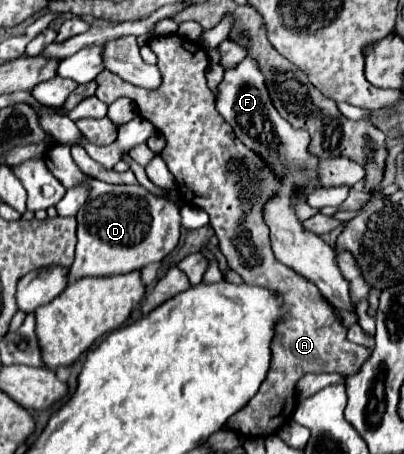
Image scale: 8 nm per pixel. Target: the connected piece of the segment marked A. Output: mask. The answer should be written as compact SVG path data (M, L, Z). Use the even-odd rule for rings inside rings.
M180 35L152 37L150 49L156 53L158 69L162 73L162 85L158 89L134 87L134 85L122 81L118 75L104 69L96 77L96 81L98 81L96 97L108 105L120 97L128 97L136 103L138 115L142 119L150 121L166 139L166 147L162 149L160 157L164 159L170 173L174 175L178 191L182 193L180 195L182 201L188 205L196 205L210 215L210 227L214 229L216 237L220 239L220 251L224 253L228 267L232 271L236 271L244 279L244 283L272 289L272 291L276 291L280 301L286 303L286 313L280 317L280 321L276 323L276 329L274 329L272 361L270 361L270 371L266 375L266 381L262 381L262 389L258 389L258 393L250 399L250 405L246 405L246 409L240 409L228 421L230 429L236 433L242 433L246 437L268 437L268 435L274 435L282 425L286 425L292 419L294 405L296 405L296 395L294 395L296 381L304 373L310 373L310 371L332 373L332 371L336 371L336 373L348 377L348 375L356 373L360 369L360 365L370 357L370 349L346 341L346 329L340 325L338 317L334 317L334 311L328 305L328 301L326 299L322 301L322 293L318 291L318 287L314 283L310 283L308 279L304 279L302 275L294 273L290 267L276 261L276 257L270 249L270 237L268 237L270 231L268 231L268 225L264 221L262 209L264 209L266 201L270 201L270 197L280 191L282 179L278 179L274 175L274 171L270 171L270 167L258 157L258 153L254 153L252 149L242 145L242 141L238 141L238 137L234 137L232 127L216 111L214 93L206 85L206 71L208 71L206 51L200 47L200 55L194 55L198 51L196 43L192 43Z

